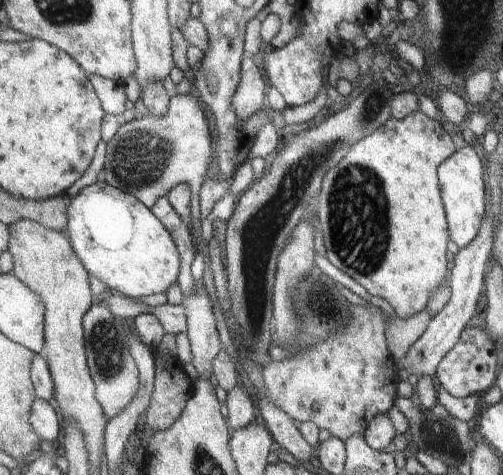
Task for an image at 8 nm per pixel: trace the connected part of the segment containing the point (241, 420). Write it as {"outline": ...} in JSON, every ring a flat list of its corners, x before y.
{"outline":[[243,385,235,386,227,393,227,408,228,424,232,431,260,420,259,414,255,412,253,398]]}

